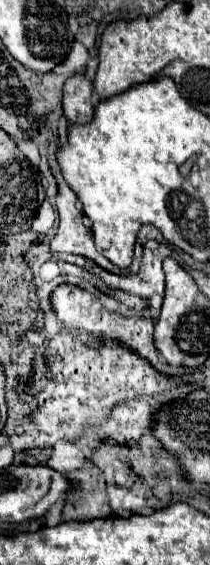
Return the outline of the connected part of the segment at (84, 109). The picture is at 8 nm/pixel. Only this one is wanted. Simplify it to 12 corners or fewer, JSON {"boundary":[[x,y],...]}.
{"boundary":[[84,75],[64,85],[68,123],[90,123],[94,87]]}

